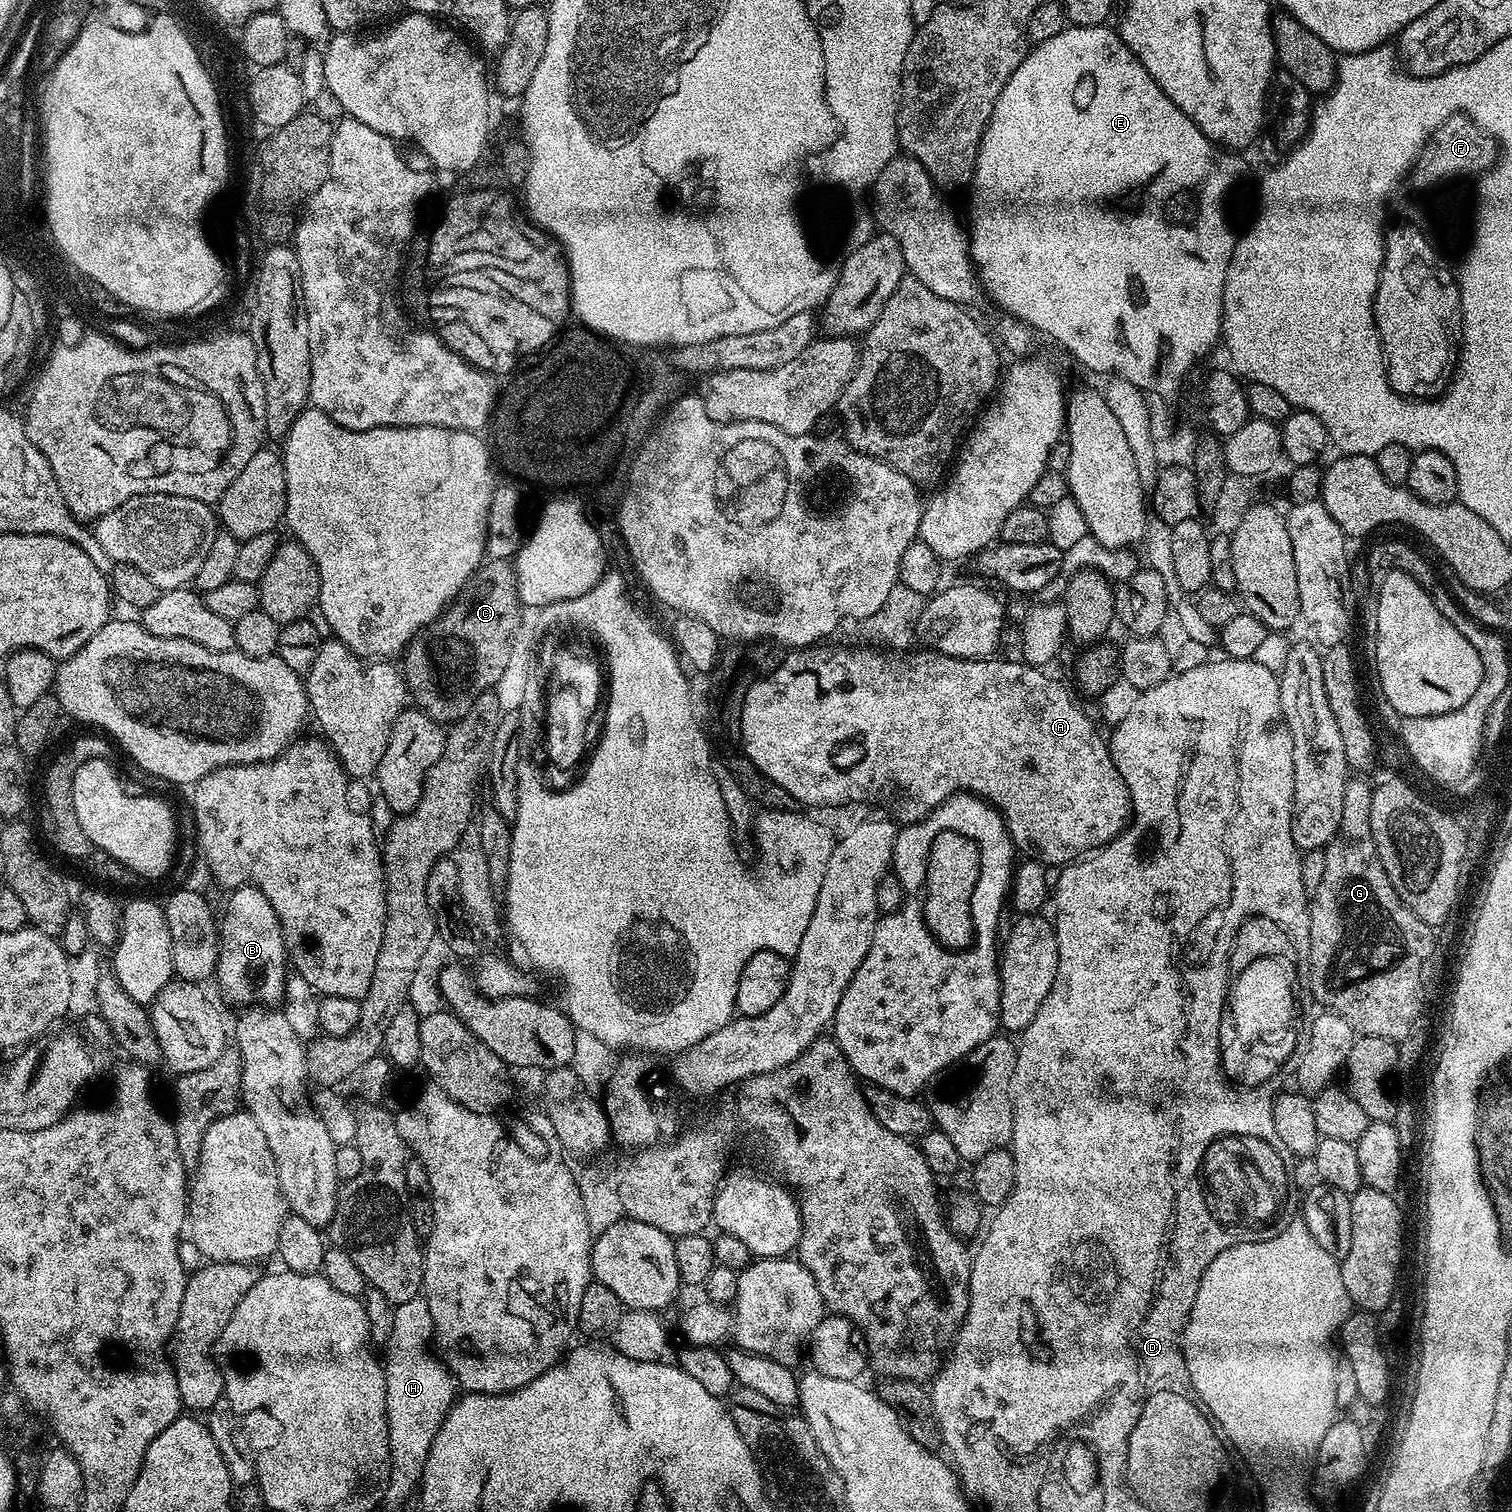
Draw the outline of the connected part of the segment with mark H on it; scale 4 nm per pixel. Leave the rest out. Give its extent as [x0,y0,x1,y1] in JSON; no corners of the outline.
[382,1295,458,1508]

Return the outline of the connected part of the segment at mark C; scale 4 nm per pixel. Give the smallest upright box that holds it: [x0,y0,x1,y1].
[402,560,521,726]

